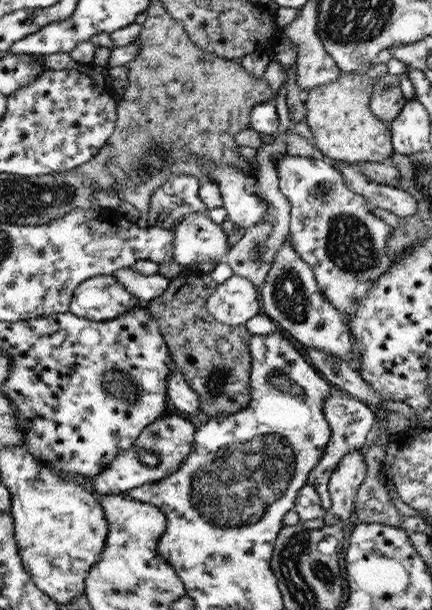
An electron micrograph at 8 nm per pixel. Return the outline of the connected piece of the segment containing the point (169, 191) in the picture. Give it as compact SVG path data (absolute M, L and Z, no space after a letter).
M183 174L153 190L147 226L170 230L183 216L208 210L198 196L200 185L201 182L195 176Z

